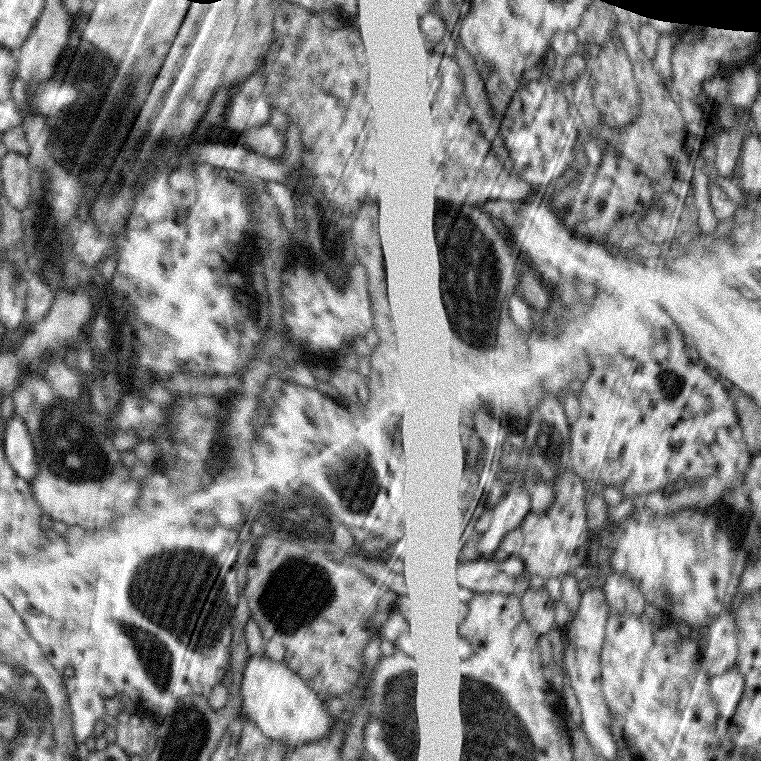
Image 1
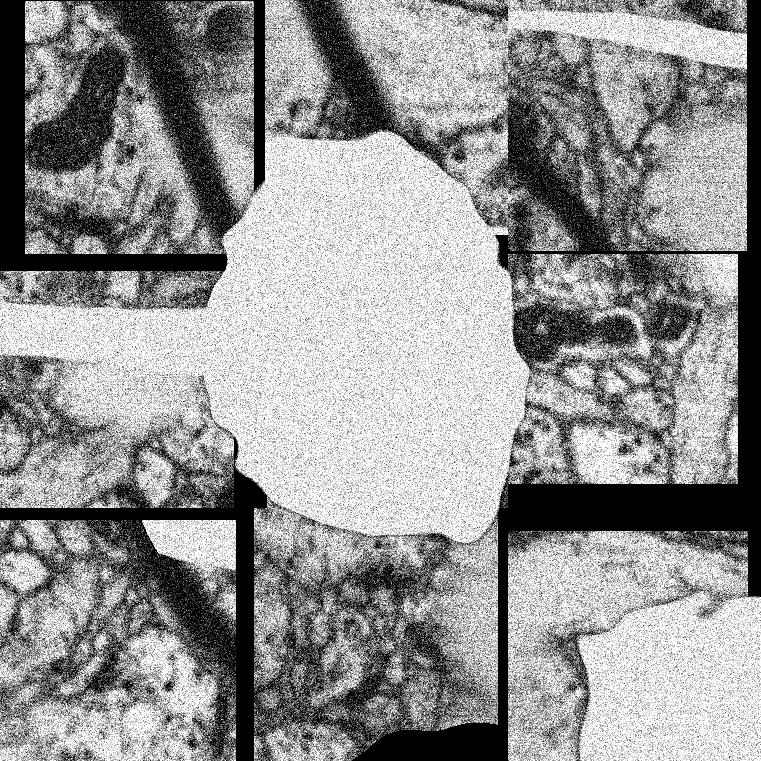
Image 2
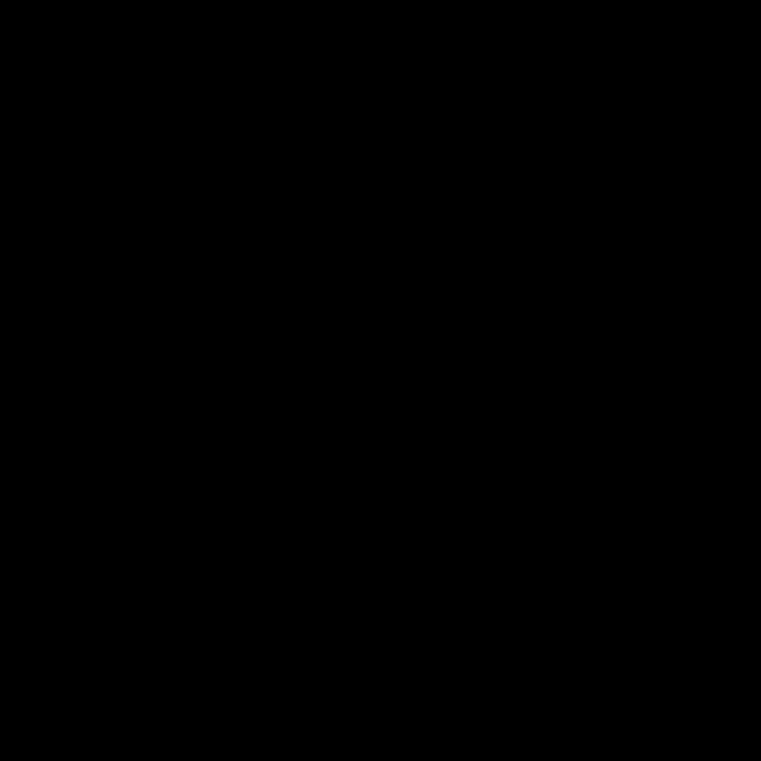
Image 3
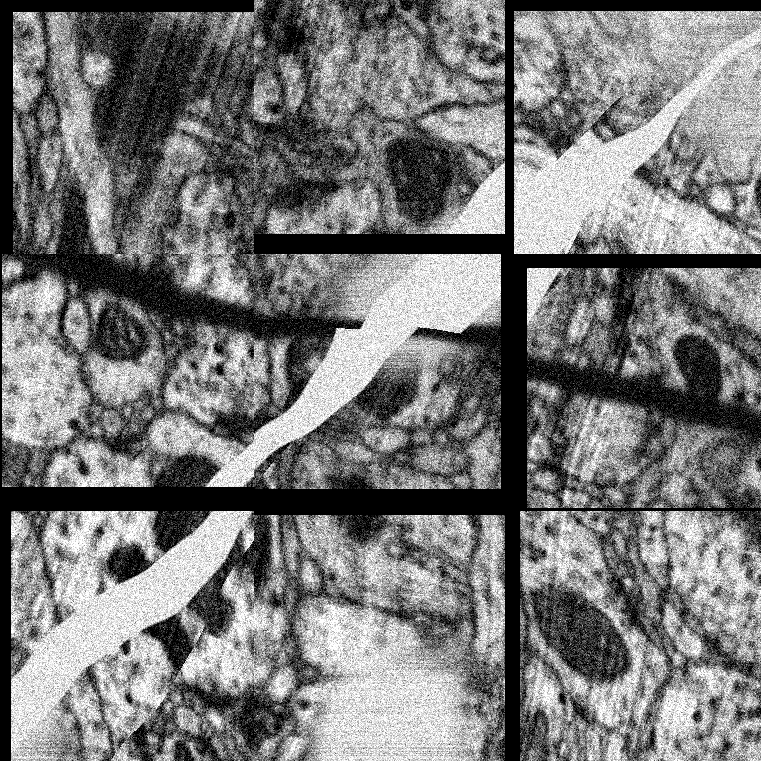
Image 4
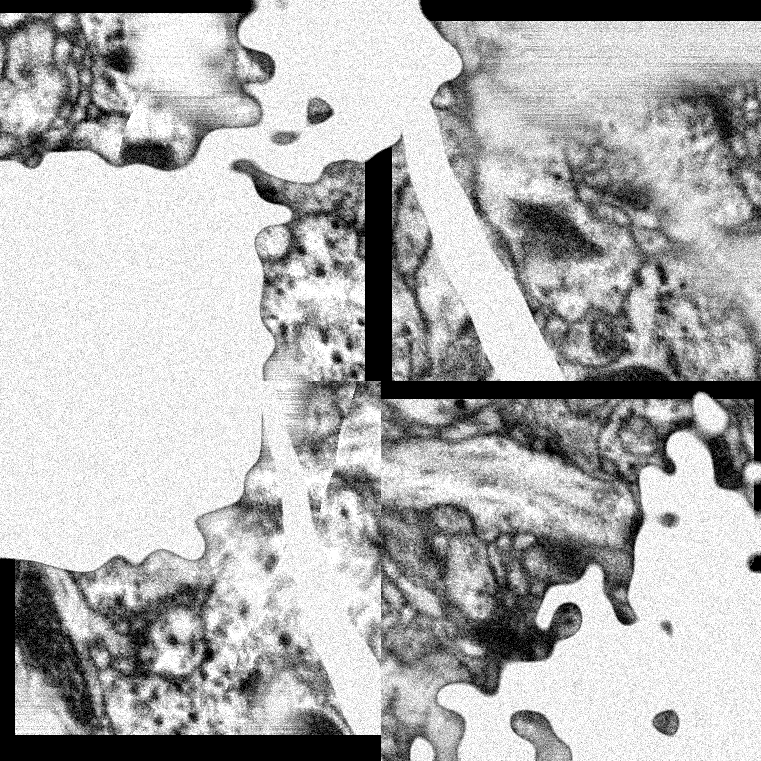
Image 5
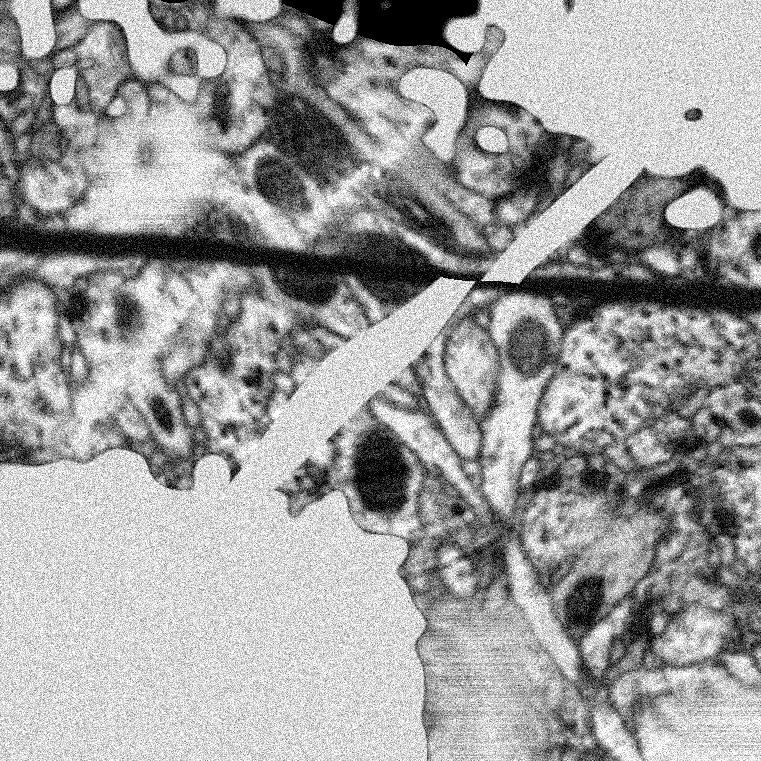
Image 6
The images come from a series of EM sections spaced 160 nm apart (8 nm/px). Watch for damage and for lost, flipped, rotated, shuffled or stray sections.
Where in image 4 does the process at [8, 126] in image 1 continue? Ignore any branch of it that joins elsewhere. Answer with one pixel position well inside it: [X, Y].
[18, 43]

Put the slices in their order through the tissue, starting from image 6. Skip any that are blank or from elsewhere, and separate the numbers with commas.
6, 2, 5, 4, 1

